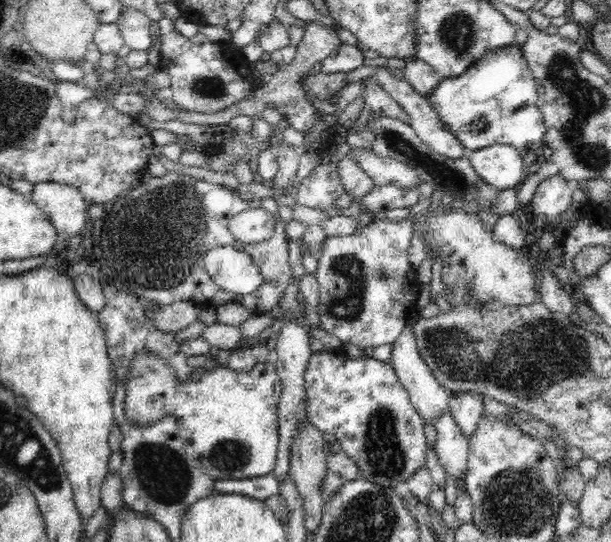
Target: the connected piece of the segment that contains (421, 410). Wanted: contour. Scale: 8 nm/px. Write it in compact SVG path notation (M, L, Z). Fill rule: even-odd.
M417 310L413 315L411 322L408 322L403 329L403 333L399 335L397 341L392 344L392 367L399 378L399 381L405 386L409 392L410 402L421 416L424 423L435 423L435 419L449 407L450 394L447 389L437 381L429 366L423 362L419 350L417 350L417 342L412 330L414 321L421 317L420 312Z

